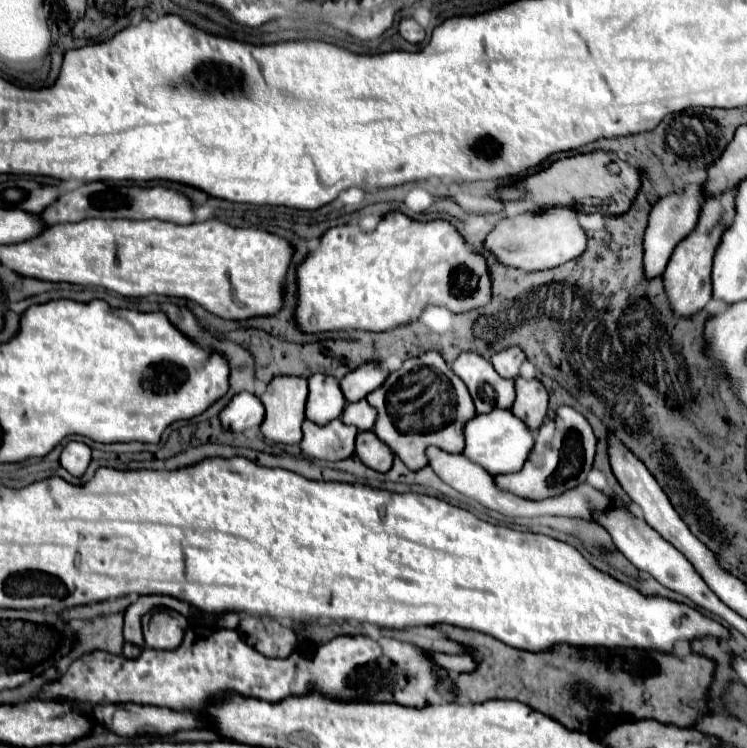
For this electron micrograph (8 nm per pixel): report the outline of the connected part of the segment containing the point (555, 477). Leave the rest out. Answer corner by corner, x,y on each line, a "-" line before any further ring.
559,407
557,417
543,423
543,427
537,431
535,445
523,469
511,475
495,475
495,485
503,491
511,491
517,497
533,499
533,501
563,495
565,491
585,483
587,473
591,471
593,465
595,445
597,439
587,419
573,407

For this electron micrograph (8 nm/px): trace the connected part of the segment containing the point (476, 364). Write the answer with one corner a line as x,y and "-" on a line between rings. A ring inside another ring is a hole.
461,353
453,363
453,373
467,385
477,413
489,413
495,407
509,409
515,401
515,387
511,397
511,381
499,377
493,365
477,353

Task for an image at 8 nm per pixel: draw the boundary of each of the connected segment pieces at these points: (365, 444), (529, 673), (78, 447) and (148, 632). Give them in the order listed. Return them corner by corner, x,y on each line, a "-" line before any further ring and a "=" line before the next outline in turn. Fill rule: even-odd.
363,431
357,435
357,445
355,445
355,455
371,469
377,469
381,473
391,469
393,463
393,453
391,449
373,433
373,431
=
443,627
449,639
463,643
469,653
479,661
479,667
475,673
461,673
457,677
457,695
467,695
473,703
489,701
489,699
515,699
539,713
547,713
549,717
555,717
559,723
563,723
567,729
575,731
591,731
589,727
595,719
595,709
589,703
583,703
575,699
575,687
577,685
587,685
599,693
609,695
609,713
619,715
619,717
631,717
631,719
655,719
661,723
673,723
679,727
695,727
699,719
709,715
709,705
707,705
707,691
709,683
715,677
715,661
703,655
689,653
685,657
675,657
667,653
657,653
657,651
641,651
641,649
583,649
577,651
575,647
563,645
551,651
541,651
541,653
531,653
531,651
521,651
513,649
501,641
495,641
493,637
487,637
483,633
467,631
467,629
457,629
457,627
=
71,441
63,447
61,453
61,465
75,477
81,477
91,461
91,449
83,441
=
157,607
151,613
143,615
141,625
143,625
143,637
147,647
175,649
179,647
179,643
182,643
189,621
185,615
173,609

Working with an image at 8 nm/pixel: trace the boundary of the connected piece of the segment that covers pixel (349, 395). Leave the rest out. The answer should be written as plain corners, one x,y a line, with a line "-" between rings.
367,363
367,365
361,365
355,371
347,373
339,385
341,385
341,391
347,401
361,401
371,391
375,391
375,387
381,387
383,381
385,381
385,375
381,373
379,365

